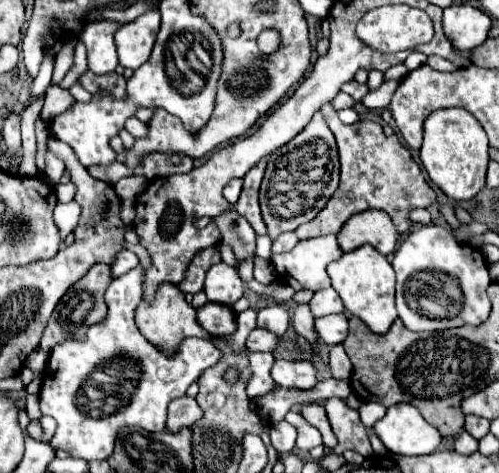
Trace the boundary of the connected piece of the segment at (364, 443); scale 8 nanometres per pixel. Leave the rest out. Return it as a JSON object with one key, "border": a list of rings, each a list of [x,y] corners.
{"border":[[[327,399],[325,413],[327,413],[329,423],[333,427],[333,433],[339,441],[337,447],[333,449],[337,455],[341,455],[345,451],[357,451],[363,457],[373,455],[367,429],[361,423],[359,413],[355,409],[349,409],[345,405],[345,401],[341,401],[341,399]]]}

